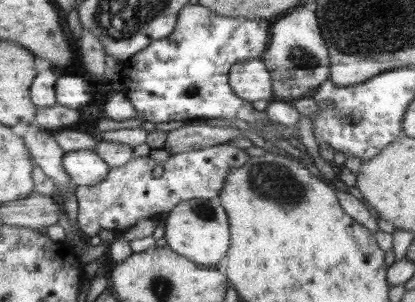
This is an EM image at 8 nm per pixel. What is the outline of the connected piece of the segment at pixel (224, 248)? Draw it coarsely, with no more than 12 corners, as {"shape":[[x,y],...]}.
{"shape":[[219,197],[193,198],[168,213],[173,252],[222,267],[231,247]]}

